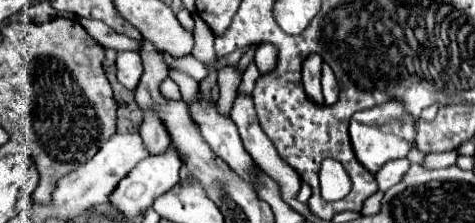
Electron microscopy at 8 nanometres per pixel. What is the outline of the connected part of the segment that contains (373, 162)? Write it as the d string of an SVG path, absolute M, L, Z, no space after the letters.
M389 101L375 105L365 111L357 111L351 117L351 143L353 151L363 167L367 167L371 173L377 173L387 161L407 157L407 153L415 147L417 137L417 121L411 117L411 113L405 109L401 101Z

